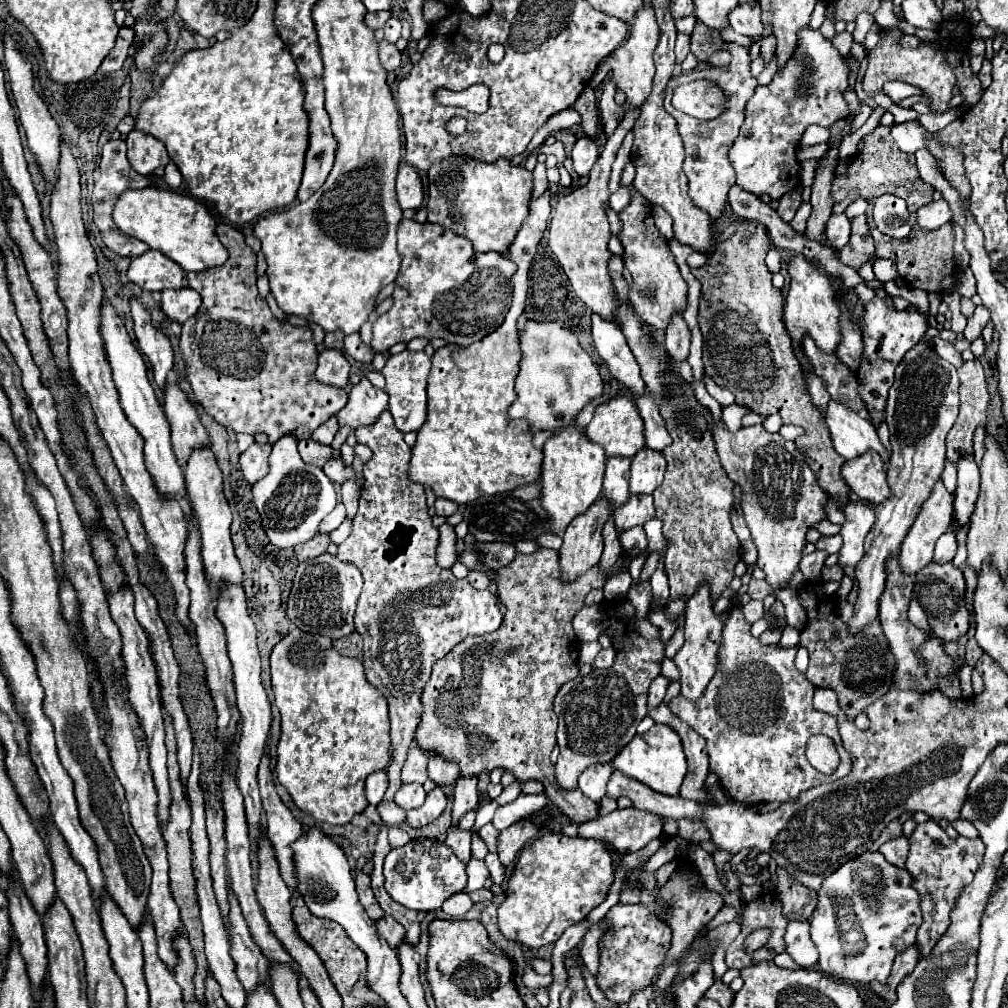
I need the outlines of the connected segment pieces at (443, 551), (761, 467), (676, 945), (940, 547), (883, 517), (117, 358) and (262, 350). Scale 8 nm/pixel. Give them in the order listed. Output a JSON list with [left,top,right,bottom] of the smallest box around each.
[[436,523,458,569],[712,421,828,589],[656,869,724,971],[934,533,956,563],[848,343,958,633],[100,299,186,497],[180,223,348,445]]

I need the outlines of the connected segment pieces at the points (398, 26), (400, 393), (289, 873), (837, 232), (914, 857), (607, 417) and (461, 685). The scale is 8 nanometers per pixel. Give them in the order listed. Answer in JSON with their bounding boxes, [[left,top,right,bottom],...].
[[384,17,402,43],[382,351,432,431],[258,749,304,891],[826,213,850,249],[906,821,982,955],[586,395,646,457],[416,549,628,823]]

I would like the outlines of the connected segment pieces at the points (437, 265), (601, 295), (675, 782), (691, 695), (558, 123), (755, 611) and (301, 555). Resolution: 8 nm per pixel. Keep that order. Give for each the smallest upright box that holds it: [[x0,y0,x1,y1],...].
[[372,219,516,351],[548,103,640,321],[612,725,686,795],[674,583,722,701],[511,108,581,165],[744,601,764,621],[294,533,330,561]]

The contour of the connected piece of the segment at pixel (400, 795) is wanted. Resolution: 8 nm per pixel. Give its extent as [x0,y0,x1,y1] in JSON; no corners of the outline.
[394,783,426,811]

